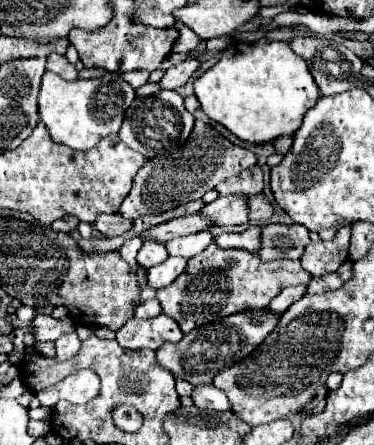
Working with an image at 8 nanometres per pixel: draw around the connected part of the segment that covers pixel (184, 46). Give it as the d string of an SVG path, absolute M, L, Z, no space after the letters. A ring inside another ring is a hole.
M174 24L176 26L176 30L180 32L180 38L178 38L178 42L174 44L174 48L172 48L172 52L174 54L180 54L180 52L192 52L198 44L200 44L200 38L194 34L194 32L190 32L188 30L188 26L184 26L184 24Z

